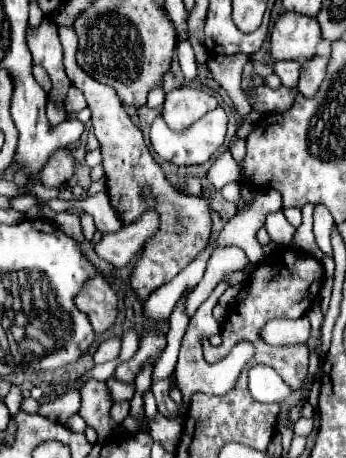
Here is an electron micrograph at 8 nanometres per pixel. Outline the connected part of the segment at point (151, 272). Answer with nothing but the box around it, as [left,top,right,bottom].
[57,26,211,302]

